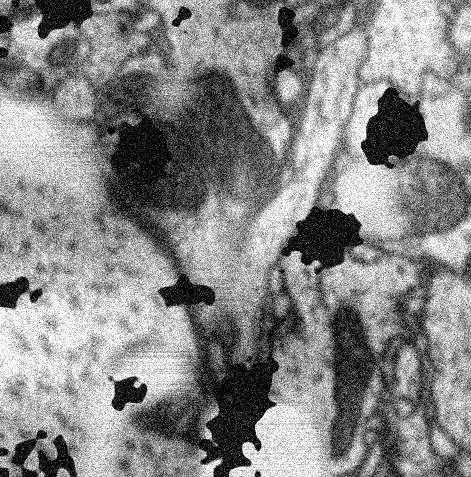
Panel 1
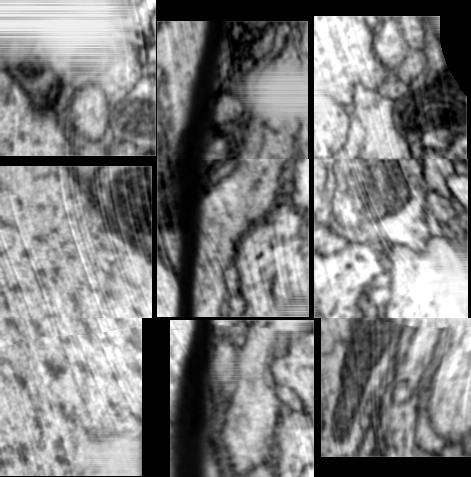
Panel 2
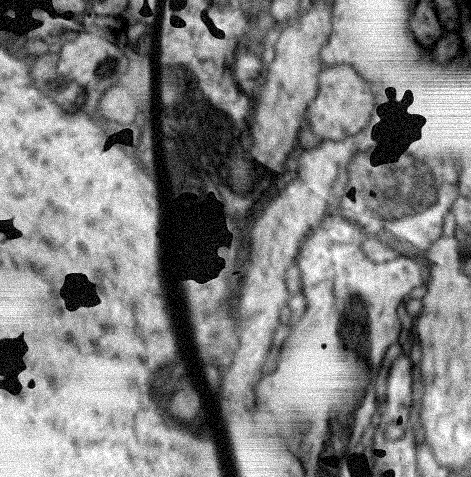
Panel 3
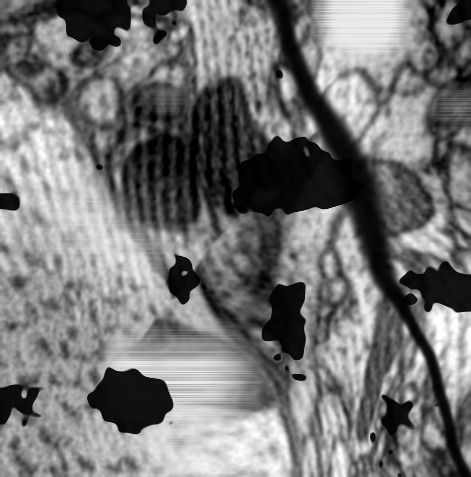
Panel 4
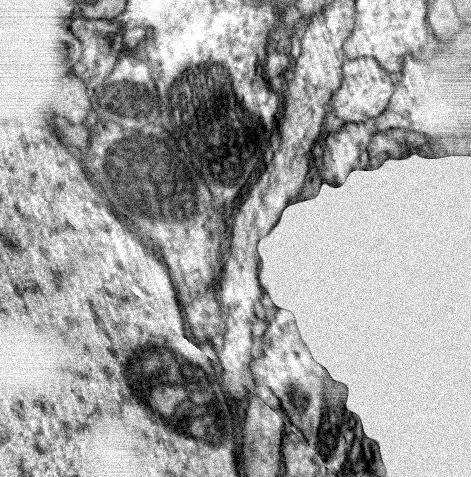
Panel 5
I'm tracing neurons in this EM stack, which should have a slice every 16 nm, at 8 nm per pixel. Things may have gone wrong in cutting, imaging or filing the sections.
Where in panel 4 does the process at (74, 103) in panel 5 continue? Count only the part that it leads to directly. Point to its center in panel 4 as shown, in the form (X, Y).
(98, 98)

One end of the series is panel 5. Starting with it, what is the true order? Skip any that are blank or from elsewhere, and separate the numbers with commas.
5, 3, 2, 4, 1

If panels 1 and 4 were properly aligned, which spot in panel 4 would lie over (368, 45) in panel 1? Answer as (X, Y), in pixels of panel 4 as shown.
(317, 63)

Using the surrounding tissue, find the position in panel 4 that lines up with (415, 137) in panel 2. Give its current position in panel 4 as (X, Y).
(447, 132)

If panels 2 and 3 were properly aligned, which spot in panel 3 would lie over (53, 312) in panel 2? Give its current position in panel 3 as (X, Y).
(109, 322)

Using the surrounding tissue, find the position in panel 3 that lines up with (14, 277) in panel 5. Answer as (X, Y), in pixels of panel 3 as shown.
(50, 275)

